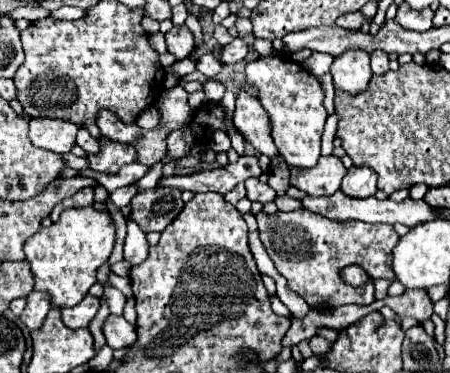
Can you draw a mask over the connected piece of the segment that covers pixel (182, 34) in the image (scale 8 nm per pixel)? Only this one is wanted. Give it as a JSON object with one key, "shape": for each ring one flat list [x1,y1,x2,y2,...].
{"shape":[[174,26,168,34,166,34,166,44,168,44,168,52,176,56,176,60,188,58,195,49,194,36,186,26,178,28]]}

